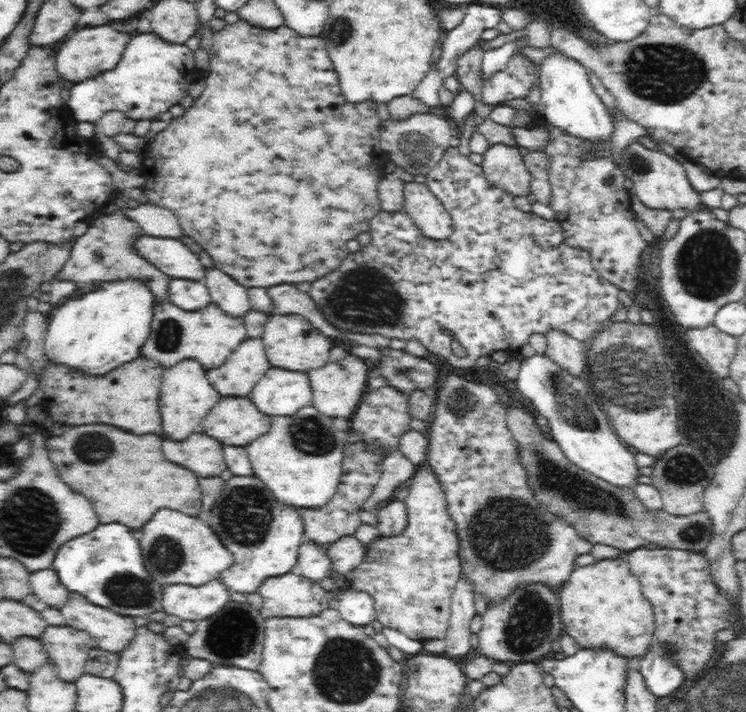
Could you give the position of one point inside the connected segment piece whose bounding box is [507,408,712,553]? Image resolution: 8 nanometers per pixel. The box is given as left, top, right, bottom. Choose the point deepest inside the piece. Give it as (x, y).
(604, 513)

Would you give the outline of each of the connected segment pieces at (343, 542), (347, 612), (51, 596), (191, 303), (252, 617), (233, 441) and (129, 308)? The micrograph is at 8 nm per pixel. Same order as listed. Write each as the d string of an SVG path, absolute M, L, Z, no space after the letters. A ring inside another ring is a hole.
M354 535L344 536L324 549L336 574L350 574L364 560L364 547Z
M344 591L336 611L355 628L365 628L376 619L373 599L360 592Z
M52 569L31 573L29 586L32 588L32 592L38 596L38 600L44 602L47 608L64 606L68 600L68 590L64 590L64 586L60 586Z
M174 278L171 280L166 301L188 312L206 308L213 302L210 291L203 281Z
M228 602L223 610L210 619L198 622L198 628L184 644L193 658L202 658L214 666L234 666L259 673L262 664L266 620L248 604Z
M222 397L213 407L208 418L204 418L206 436L214 438L222 445L247 447L266 434L271 424L271 418L261 413L256 405L248 398Z
M122 281L119 283L101 283L101 286L89 293L84 293L83 295L76 297L75 299L67 300L63 305L55 306L48 314L49 321L47 326L46 338L44 338L44 352L46 353L46 358L50 361L50 365L54 367L60 367L64 369L64 373L80 373L80 377L102 377L109 375L110 372L120 368L126 363L135 361L140 357L140 349L150 332L150 322L152 318L152 293L142 286L140 281Z

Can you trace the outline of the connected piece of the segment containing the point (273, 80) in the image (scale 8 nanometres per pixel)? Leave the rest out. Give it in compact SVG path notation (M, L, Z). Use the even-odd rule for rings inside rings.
M239 20L225 25L213 33L209 51L210 72L206 76L204 94L180 118L172 120L164 132L154 136L154 142L142 153L139 174L144 178L143 188L153 205L170 208L182 222L185 240L190 236L214 258L216 268L230 274L244 287L267 288L276 284L316 282L333 273L351 254L347 249L350 240L370 230L371 220L381 212L377 187L383 179L376 170L364 168L360 162L372 160L372 148L364 148L364 140L378 140L382 123L376 112L376 103L361 102L352 105L344 100L337 74L326 56L322 37L296 37L292 29L282 25L272 29L255 27Z

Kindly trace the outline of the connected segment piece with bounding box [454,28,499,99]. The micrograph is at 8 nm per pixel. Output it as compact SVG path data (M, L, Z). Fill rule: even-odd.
M486 28L480 32L480 36L476 38L476 42L470 48L464 51L460 56L457 66L457 71L454 76L461 83L462 91L475 94L478 99L481 96L480 90L480 64L482 62L486 44L490 40L494 40L499 35L499 31L494 28Z

